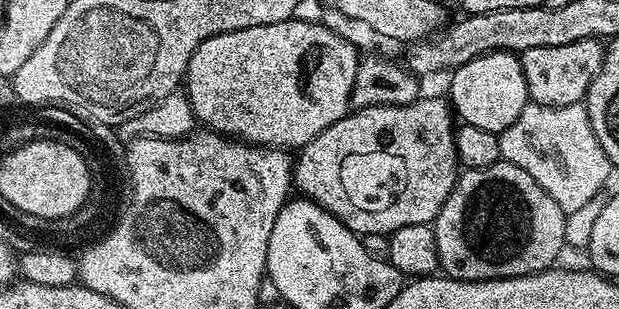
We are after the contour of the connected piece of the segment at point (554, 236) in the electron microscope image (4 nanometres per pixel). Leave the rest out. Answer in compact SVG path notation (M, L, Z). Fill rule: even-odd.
M502 160L489 168L476 170L464 169L455 179L455 187L445 200L441 212L433 223L437 236L437 256L439 270L448 278L456 278L462 282L484 282L498 278L516 278L540 274L542 270L550 270L556 265L559 253L565 250L565 220L567 215L525 172L525 168L517 168L517 164L509 164Z

